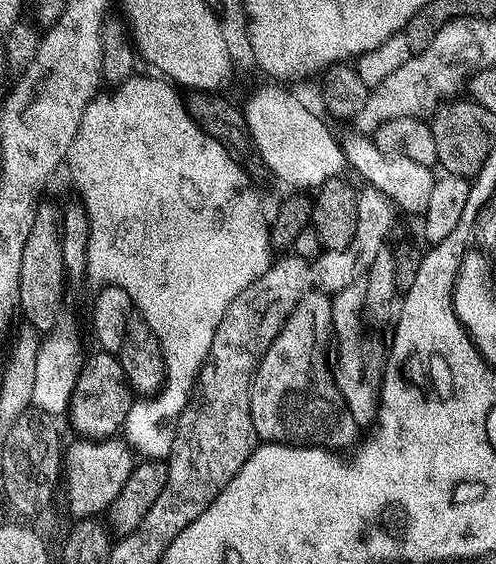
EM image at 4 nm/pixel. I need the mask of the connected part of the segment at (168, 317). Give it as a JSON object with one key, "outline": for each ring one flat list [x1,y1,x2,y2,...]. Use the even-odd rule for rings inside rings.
{"outline":[[132,76,125,81,118,83,111,94,111,98,96,97,87,105,85,116,79,125,77,136,73,140,69,151,69,166,71,162,71,172,76,186,79,188,81,201,87,209,89,216,89,264,87,265,88,275,94,277,99,284,116,285,117,288,127,290,131,298,131,305,147,321,149,328,157,336,161,344,161,352,165,360,165,373,163,384,159,387,154,396,143,396,134,403,133,417,129,422,131,438,129,444,136,455,147,460,166,460,171,455,175,433,179,428,179,418,183,415,183,410,187,406,187,401,191,399,191,391,195,388,195,382,199,378,199,370,203,367,203,361,209,356,213,336,217,332,217,326,225,316,225,312,253,280,257,280,267,271,273,261,273,247,271,245,271,231,269,229,268,215,263,215,263,206,259,203,259,194,251,187,251,182,247,179,247,174,240,163,235,162,229,156,218,138,207,133,198,121,187,111,187,106,183,103,183,98,178,89,170,81,162,77,138,78]]}

